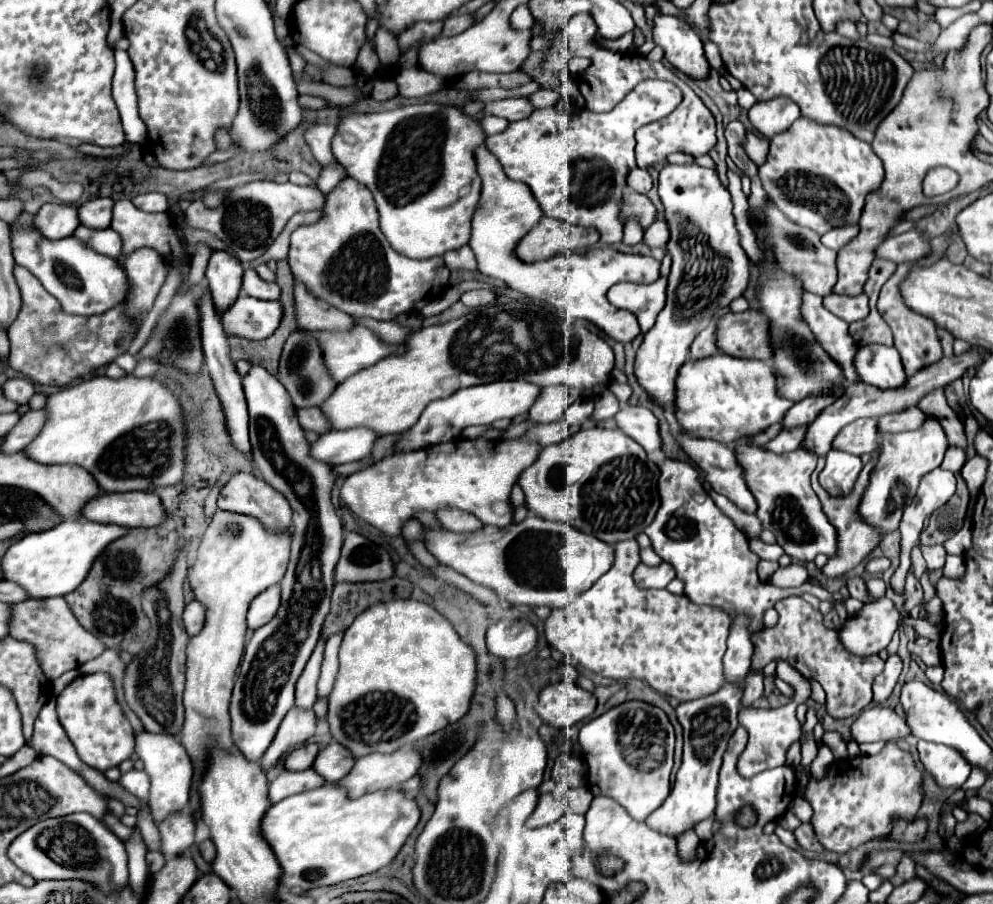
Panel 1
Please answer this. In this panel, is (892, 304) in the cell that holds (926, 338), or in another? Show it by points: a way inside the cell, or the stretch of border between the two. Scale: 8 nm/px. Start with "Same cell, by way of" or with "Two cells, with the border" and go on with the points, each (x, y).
Same cell, by way of (910, 320)

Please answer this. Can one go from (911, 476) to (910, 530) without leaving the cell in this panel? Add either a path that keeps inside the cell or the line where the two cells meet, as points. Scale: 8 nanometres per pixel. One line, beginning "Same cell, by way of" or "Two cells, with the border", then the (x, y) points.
Two cells, with the border (897, 530), (905, 508), (913, 501), (923, 476), (928, 475), (935, 468), (941, 467)

